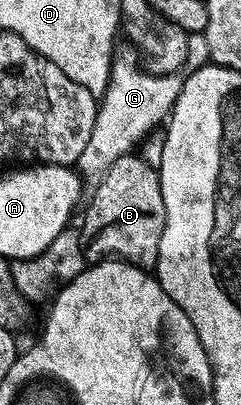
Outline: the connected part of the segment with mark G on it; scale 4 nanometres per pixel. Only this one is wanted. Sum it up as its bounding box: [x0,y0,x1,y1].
[79,41,183,168]

